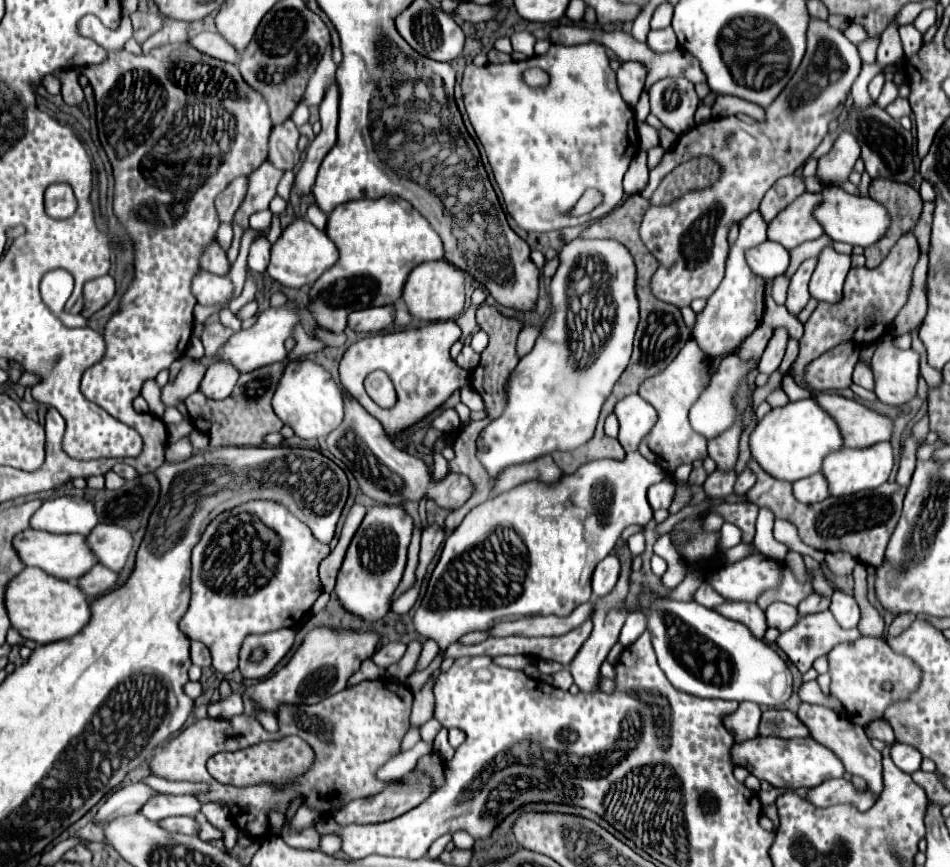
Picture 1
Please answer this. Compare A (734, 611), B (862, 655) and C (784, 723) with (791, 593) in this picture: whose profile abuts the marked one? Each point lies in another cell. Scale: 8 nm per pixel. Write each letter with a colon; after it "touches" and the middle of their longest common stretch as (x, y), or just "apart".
A: touches (758, 606)
B: apart
C: apart

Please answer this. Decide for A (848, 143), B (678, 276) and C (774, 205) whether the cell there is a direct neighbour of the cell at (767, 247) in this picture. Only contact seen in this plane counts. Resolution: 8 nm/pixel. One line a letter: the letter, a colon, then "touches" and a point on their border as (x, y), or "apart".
A: apart
B: apart
C: apart

